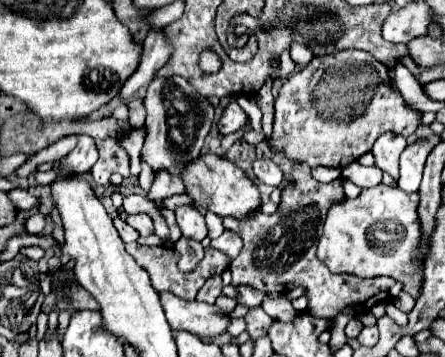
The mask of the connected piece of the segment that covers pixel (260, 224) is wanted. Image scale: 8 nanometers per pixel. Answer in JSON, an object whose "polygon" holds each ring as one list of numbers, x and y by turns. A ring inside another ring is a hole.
{"polygon":[[292,162,290,176,294,178,284,190,282,190,282,202,278,206,278,212,288,214,290,220,284,220,280,216,266,216,260,210,246,214,244,218,224,218,224,228,234,230,242,236,244,248,236,260,232,260,232,284,250,284,262,292,288,292,294,286,304,288,304,296,308,298,307,312,316,318,330,318,334,320,340,312,350,314,364,314,378,302,394,300,402,286,388,276,376,276,376,278,356,278,352,274,334,274,330,272,318,258,318,238,324,224,324,214,328,208,336,202,342,202,344,188,342,180,334,180,330,184,320,184,312,178,310,166,302,162]]}

